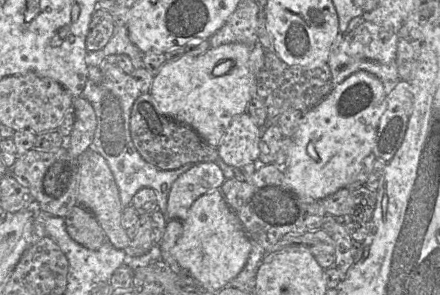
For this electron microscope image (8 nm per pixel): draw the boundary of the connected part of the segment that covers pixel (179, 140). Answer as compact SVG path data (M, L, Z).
M141 93L133 104L130 118L132 141L149 164L160 170L175 170L188 163L215 162L218 152L189 126L164 115L150 93Z

